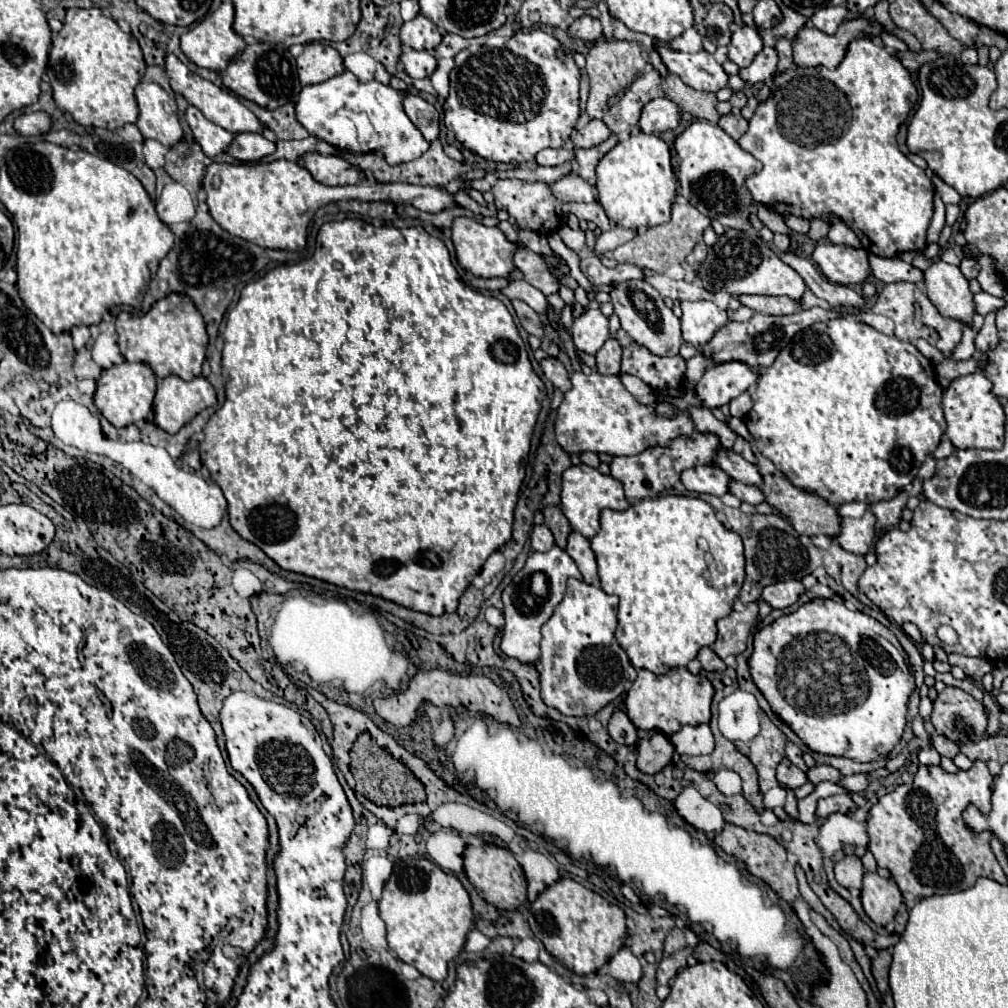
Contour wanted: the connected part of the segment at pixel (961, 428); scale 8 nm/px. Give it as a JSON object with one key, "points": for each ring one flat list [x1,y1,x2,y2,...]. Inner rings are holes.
{"points":[[983,373,953,379,943,393,943,411,947,419,945,435,957,449,1001,449,1005,439,1005,411,993,393,993,383]]}

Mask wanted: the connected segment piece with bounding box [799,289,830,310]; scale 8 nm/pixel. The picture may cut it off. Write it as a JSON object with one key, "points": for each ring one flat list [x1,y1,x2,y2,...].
{"points":[[807,289,804,296,801,298,799,309,807,310,815,306,819,306,823,309,830,309,830,305,827,301,816,297,811,290]]}

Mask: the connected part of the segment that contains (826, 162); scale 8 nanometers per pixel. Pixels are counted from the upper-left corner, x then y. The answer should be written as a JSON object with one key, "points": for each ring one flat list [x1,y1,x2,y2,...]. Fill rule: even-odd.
{"points":[[855,39,849,45,847,55,845,55,845,59,841,61,841,65,837,69,797,67,797,69,789,69,789,71,777,75,773,79,773,101,777,101,777,105,773,101,759,103,759,107,755,109,755,115,749,121,749,131,737,141,745,151,749,151,755,159,759,159,763,163,763,169,747,179,747,187,751,191,753,199,757,203,767,205,775,213,793,213,793,215,807,217,807,219,813,219,813,217,825,219,827,213,833,213,835,217,839,217,841,221,845,221,853,229,853,233,859,237,861,245,869,253,879,255,879,257,893,259,895,255,905,253,905,251,923,251,927,247,927,229,929,229,929,223,931,223,931,217,933,217,933,191,935,191,935,187,933,187,931,179,927,179,925,171,919,169,915,163,911,163,897,147,899,125,909,117,909,113,913,111,917,99,919,99,917,87,915,87,909,71,901,65,901,61,895,59,893,55,889,55,881,45,875,45,869,39]]}

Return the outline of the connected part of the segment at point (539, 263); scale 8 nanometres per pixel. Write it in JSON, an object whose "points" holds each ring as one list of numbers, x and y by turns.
{"points":[[519,247,515,253,515,267,521,269,525,275,525,281,531,283,533,287,537,287,541,293,545,293,545,295,557,293,559,281,551,277,547,261,541,255,533,253,531,249]]}

